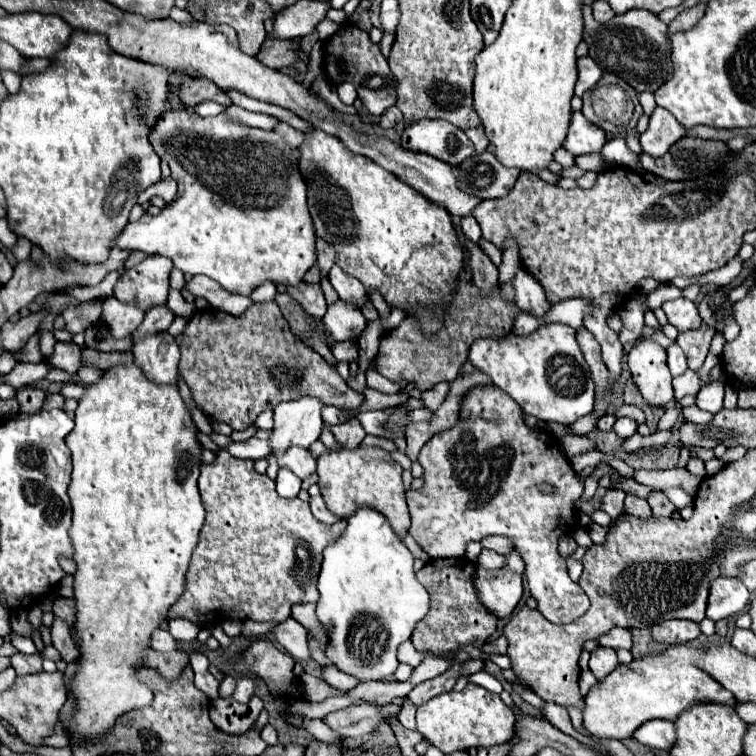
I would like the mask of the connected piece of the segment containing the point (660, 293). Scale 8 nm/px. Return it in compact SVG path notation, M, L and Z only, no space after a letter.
M662 283L656 291L652 291L648 295L648 305L650 305L650 309L658 309L660 305L664 305L666 301L676 299L676 297L680 297L680 289L674 287L672 283Z

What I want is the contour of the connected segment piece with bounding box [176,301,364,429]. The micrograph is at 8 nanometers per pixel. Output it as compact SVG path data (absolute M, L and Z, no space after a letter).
M274 301L268 303L252 303L242 315L234 317L226 311L204 309L196 311L184 333L176 337L180 347L180 375L184 383L192 391L194 403L214 421L224 421L232 429L248 429L254 419L268 409L274 409L282 401L292 401L294 391L298 397L316 397L324 405L340 407L340 409L356 409L362 405L364 395L352 391L338 371L326 363L314 349L306 347L296 335L290 333L286 319L282 317L278 305Z

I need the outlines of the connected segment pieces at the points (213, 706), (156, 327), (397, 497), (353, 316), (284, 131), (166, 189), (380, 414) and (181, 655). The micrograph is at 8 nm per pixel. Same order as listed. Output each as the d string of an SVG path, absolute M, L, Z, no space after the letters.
M232 697L228 699L216 699L210 703L210 719L216 723L218 729L224 733L246 733L254 721L258 719L258 713L262 711L262 699L252 697L246 705L234 701Z
M154 307L154 309L148 309L144 321L140 323L140 327L132 333L132 343L136 343L138 339L150 335L150 333L160 333L160 331L166 331L170 327L170 323L174 321L174 315L168 307Z
M340 447L338 451L330 451L318 457L318 485L326 507L340 519L348 519L350 513L356 513L360 507L370 507L386 517L386 521L400 539L404 539L404 535L408 533L410 515L404 497L402 467L394 463L388 451L374 447L370 449Z
M338 299L334 305L328 307L324 317L324 327L334 341L350 341L364 331L366 319L354 303Z
M282 121L278 123L274 130L282 135L286 142L292 143L293 148L298 148L304 140L304 134L302 132Z
M166 179L166 181L158 181L154 185L150 185L148 189L144 189L144 193L138 195L138 205L146 205L150 201L150 197L160 195L166 203L170 203L176 197L176 181L174 179Z
M388 407L382 411L366 411L358 415L358 421L366 429L366 433L388 437L388 439L392 439L392 435L404 435L402 433L404 425L410 423L408 411L400 407Z
M148 649L148 659L142 665L148 665L162 673L164 677L178 677L182 665L188 663L188 653L174 651L174 653L158 653L154 649Z

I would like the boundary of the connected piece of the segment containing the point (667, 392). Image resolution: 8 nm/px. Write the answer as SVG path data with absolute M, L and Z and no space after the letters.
M640 341L628 353L632 379L650 407L664 407L674 399L672 375L666 365L666 351L654 341Z

